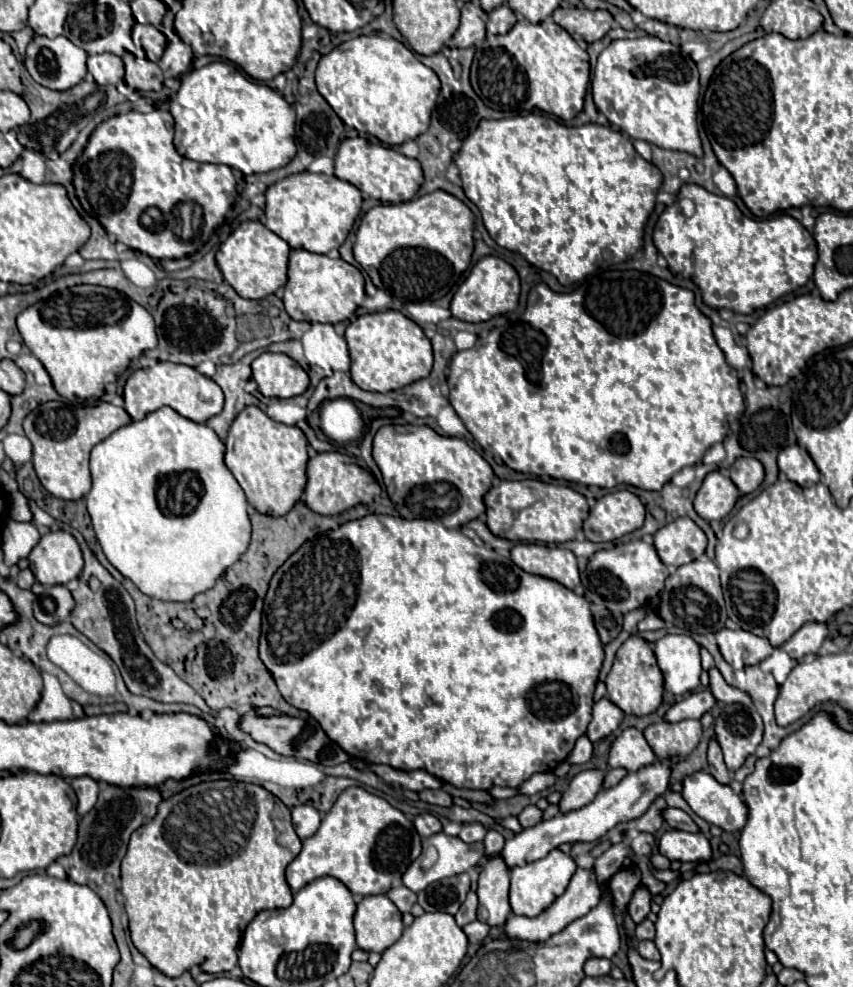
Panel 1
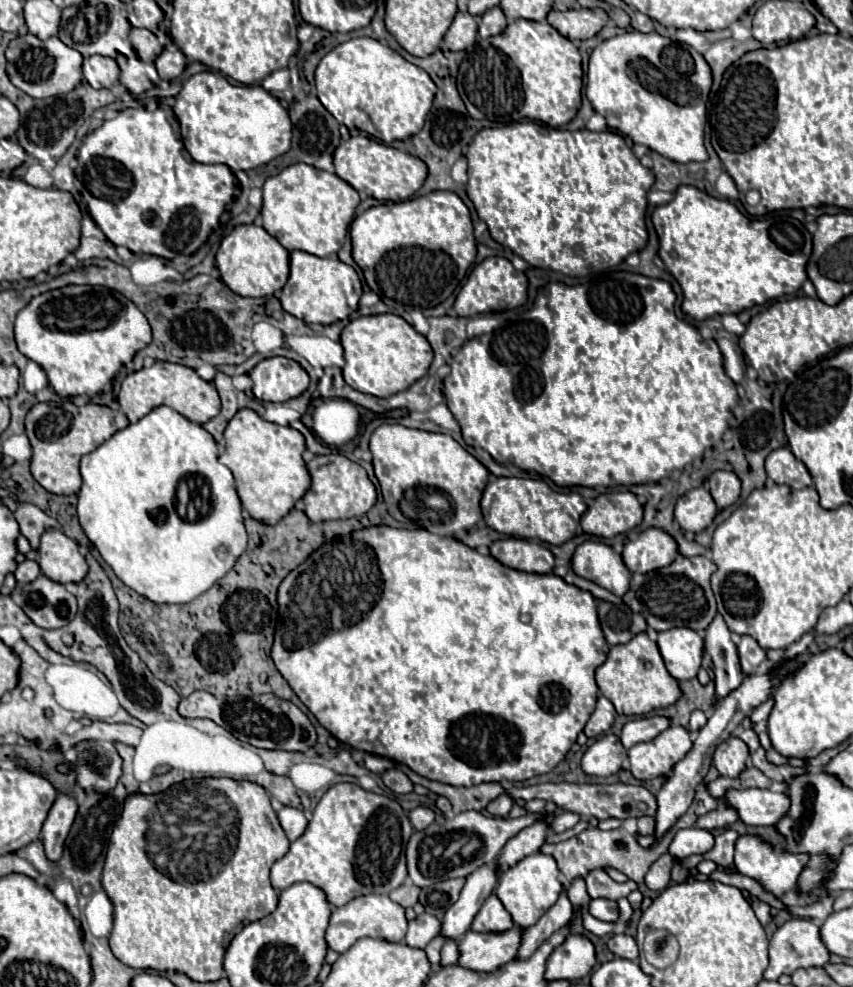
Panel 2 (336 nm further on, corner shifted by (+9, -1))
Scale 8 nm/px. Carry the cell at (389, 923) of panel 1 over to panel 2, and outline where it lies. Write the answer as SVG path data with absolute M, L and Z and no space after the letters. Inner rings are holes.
M366 894L350 900L348 904L336 908L330 916L330 924L326 930L326 944L330 950L336 952L346 952L356 940L370 936L370 938L380 938L388 942L402 942L406 936L408 920L404 916L404 908L396 902L392 902L384 894Z

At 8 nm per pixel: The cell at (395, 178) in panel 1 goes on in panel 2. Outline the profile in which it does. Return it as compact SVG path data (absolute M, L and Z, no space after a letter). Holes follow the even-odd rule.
M354 136L348 142L342 142L334 152L336 174L346 180L358 192L364 192L376 200L408 200L414 192L418 192L428 176L428 166L402 150L390 148L382 142L370 140L368 136Z

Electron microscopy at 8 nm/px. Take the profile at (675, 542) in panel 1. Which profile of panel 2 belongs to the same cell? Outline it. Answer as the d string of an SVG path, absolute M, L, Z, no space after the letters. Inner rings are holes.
M648 528L636 540L632 540L624 546L622 560L630 572L646 574L646 572L652 572L654 568L664 568L666 564L672 564L676 554L678 554L678 546L670 534L666 534L664 530L658 530L658 528Z

